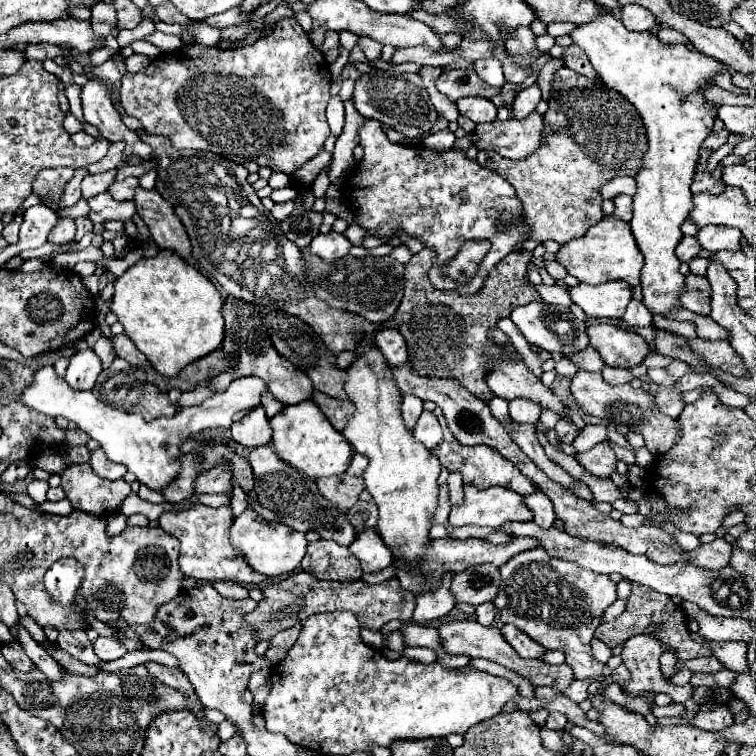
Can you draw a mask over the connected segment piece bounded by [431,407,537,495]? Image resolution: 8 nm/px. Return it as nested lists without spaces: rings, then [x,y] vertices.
[[[439,407],[435,409],[435,415],[437,415],[437,419],[439,419],[441,427],[443,427],[445,437],[443,437],[443,441],[441,441],[431,453],[439,457],[439,461],[441,461],[441,465],[443,465],[445,469],[449,469],[451,473],[453,473],[453,471],[459,471],[459,473],[463,475],[463,481],[465,481],[465,483],[471,483],[471,485],[477,487],[477,489],[489,489],[489,487],[501,485],[501,487],[509,487],[509,489],[513,489],[513,491],[517,491],[517,493],[521,493],[521,495],[529,495],[529,493],[535,493],[535,491],[537,491],[537,485],[533,485],[533,481],[529,481],[529,477],[525,477],[525,475],[517,469],[517,465],[513,465],[513,461],[509,461],[507,457],[501,457],[501,453],[497,453],[497,449],[487,447],[487,445],[473,445],[473,447],[461,445],[461,443],[453,437],[453,433],[449,433],[447,421],[445,421],[445,417],[443,417],[443,413],[441,413]]]

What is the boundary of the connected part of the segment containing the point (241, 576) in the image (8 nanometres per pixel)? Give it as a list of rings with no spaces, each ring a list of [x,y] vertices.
[[[197,505],[193,509],[185,509],[181,513],[163,513],[159,517],[159,527],[163,527],[165,533],[175,535],[181,541],[181,551],[179,551],[179,567],[181,573],[197,579],[197,581],[233,581],[239,585],[263,585],[269,579],[263,577],[261,573],[249,569],[245,565],[243,557],[237,557],[237,549],[231,547],[229,541],[229,529],[233,525],[235,517],[229,509],[229,505],[221,507],[207,507],[207,505]]]

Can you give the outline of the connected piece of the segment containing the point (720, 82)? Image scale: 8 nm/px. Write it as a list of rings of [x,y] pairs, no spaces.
[[[723,73],[721,75],[717,75],[717,77],[714,77],[713,84],[734,94],[747,95],[746,90],[732,84],[729,73]]]

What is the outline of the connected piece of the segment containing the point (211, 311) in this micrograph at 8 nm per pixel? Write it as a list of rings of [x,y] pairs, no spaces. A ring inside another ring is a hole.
[[[163,249],[151,259],[141,259],[133,267],[129,267],[115,281],[115,295],[111,301],[111,311],[117,315],[119,323],[125,327],[127,337],[137,345],[137,349],[151,361],[151,365],[167,377],[177,377],[181,369],[189,363],[213,353],[213,349],[221,347],[225,337],[225,319],[223,319],[223,299],[217,287],[203,277],[193,265],[181,259],[177,253]]]

